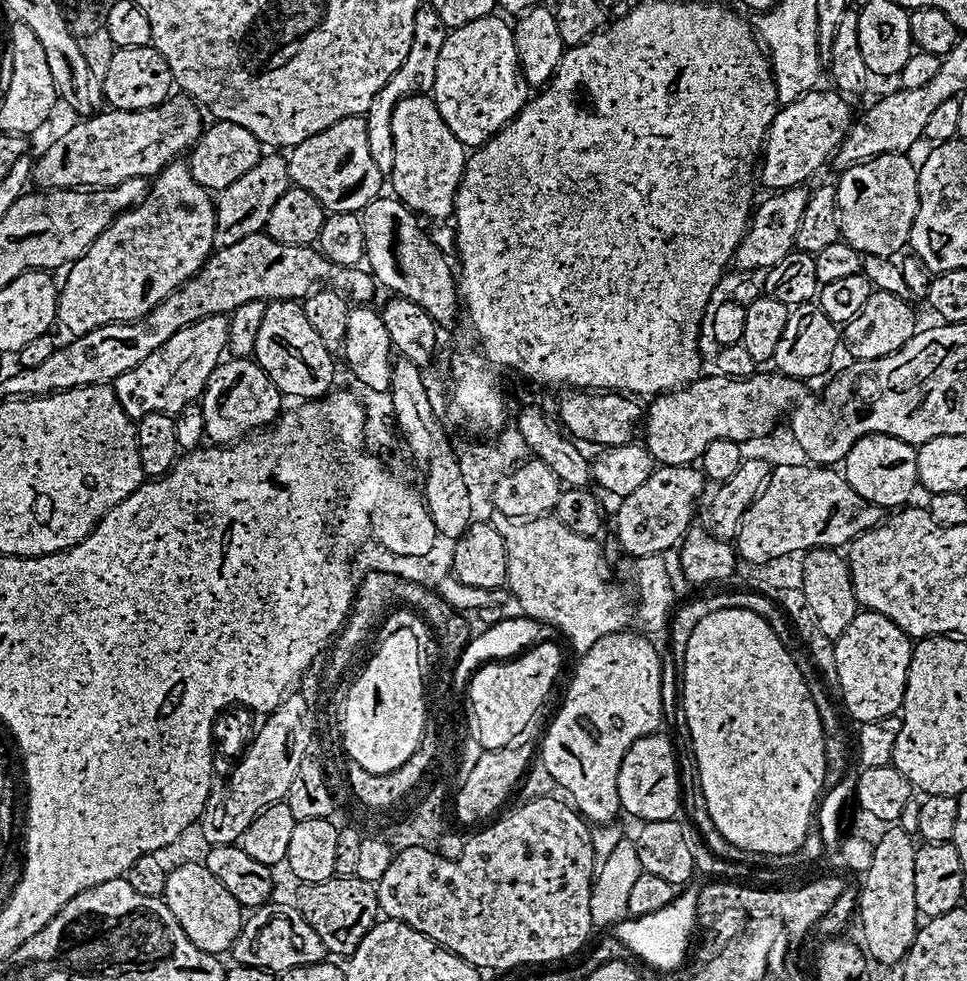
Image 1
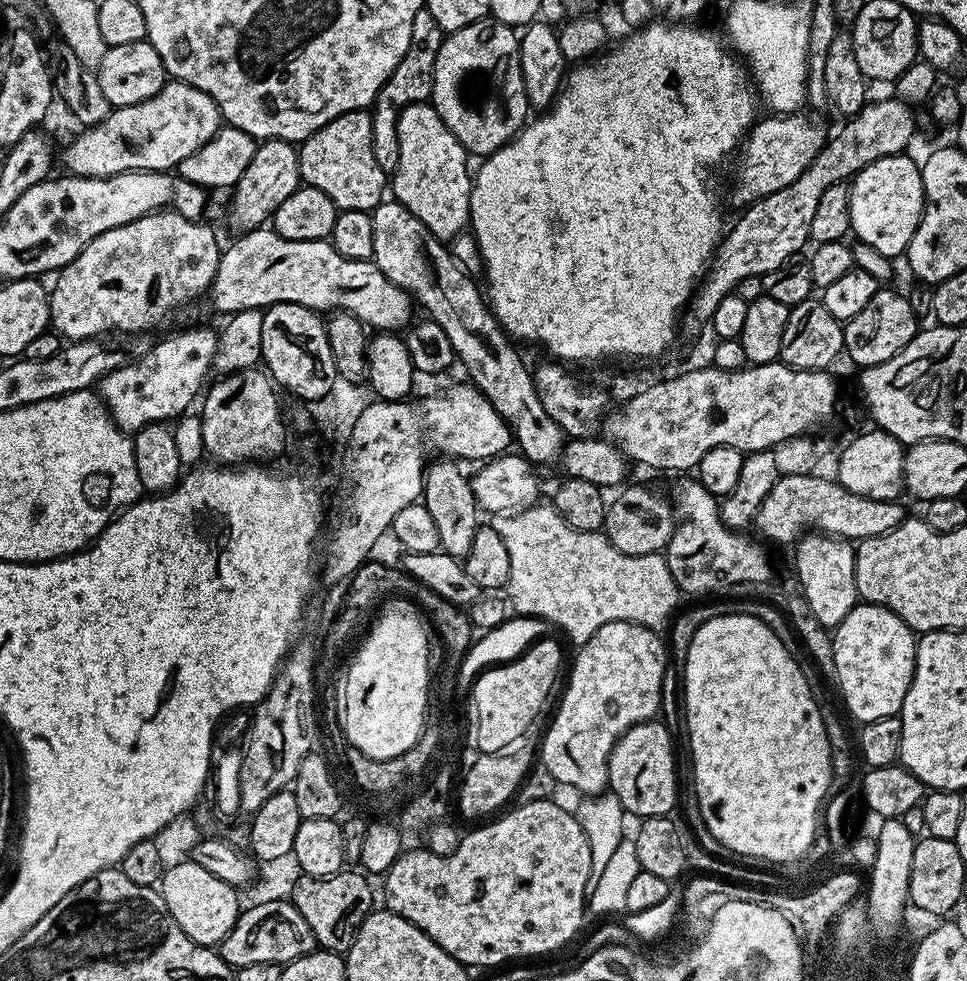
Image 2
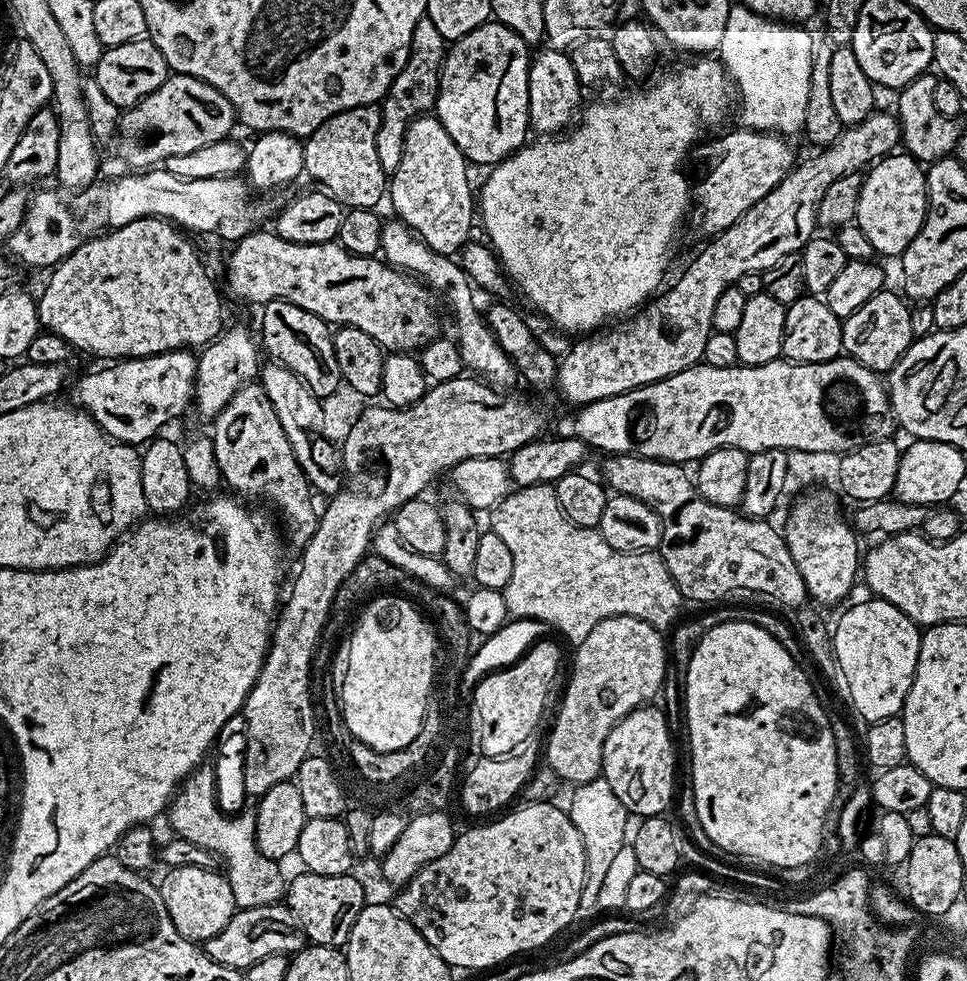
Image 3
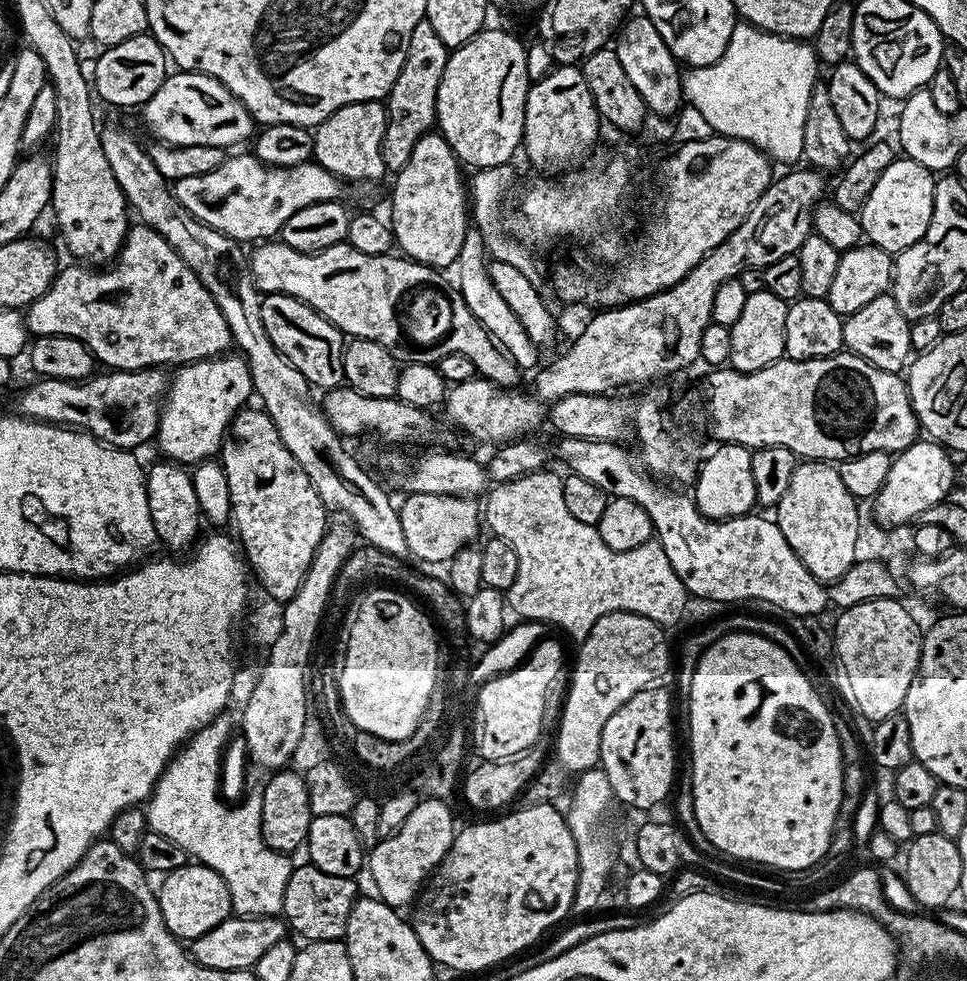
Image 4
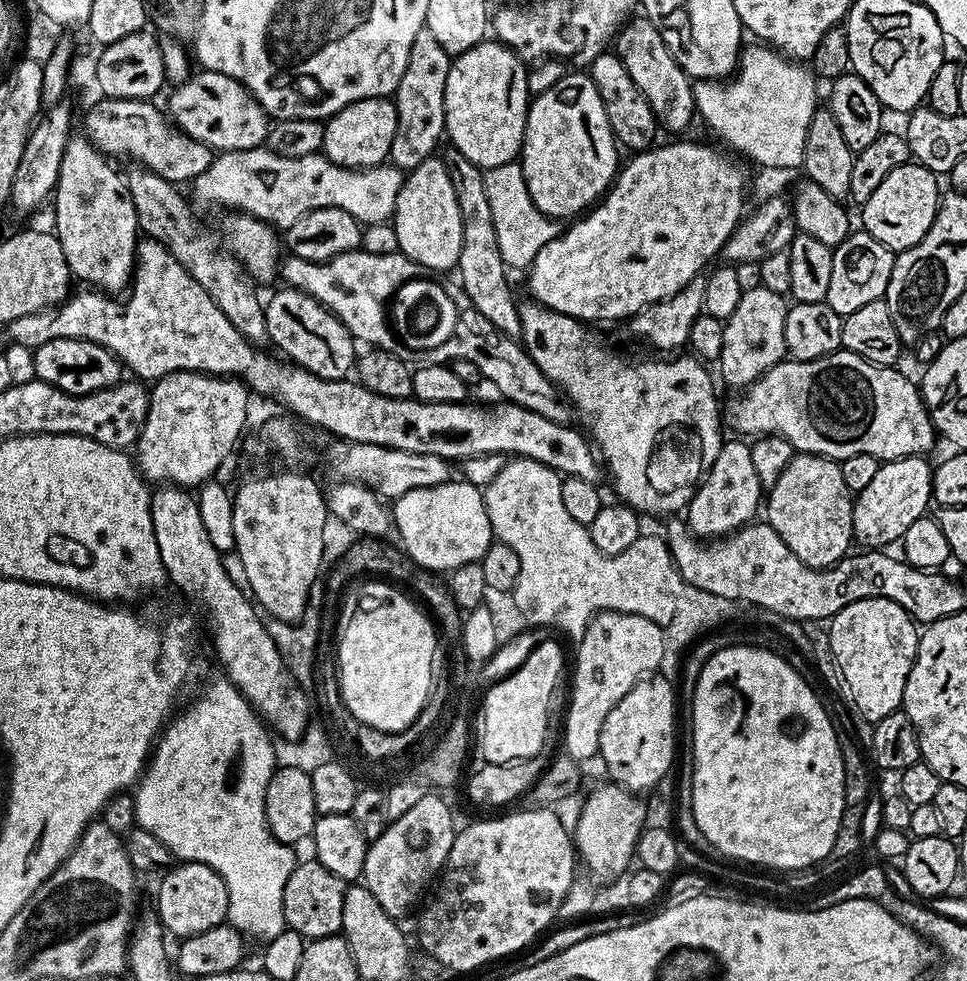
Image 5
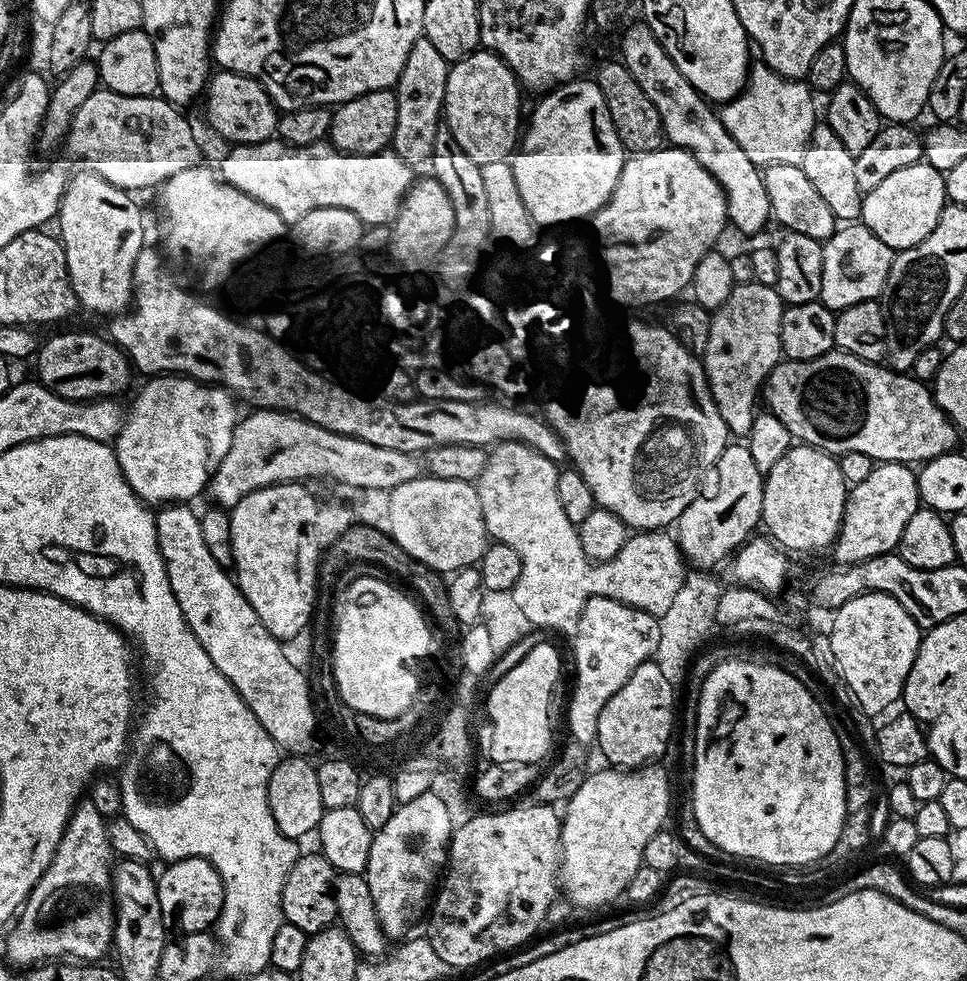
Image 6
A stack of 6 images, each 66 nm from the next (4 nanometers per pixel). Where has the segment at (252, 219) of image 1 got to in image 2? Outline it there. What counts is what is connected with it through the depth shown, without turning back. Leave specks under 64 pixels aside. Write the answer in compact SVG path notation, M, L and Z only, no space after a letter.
M266 140L257 143L254 158L250 158L250 166L246 166L246 174L238 178L236 187L230 192L232 201L228 204L228 228L232 231L231 235L244 236L250 230L265 227L278 210L278 206L282 206L282 202L286 202L286 198L290 198L290 194L294 194L294 190L301 187L301 184L300 153L295 143L287 140Z

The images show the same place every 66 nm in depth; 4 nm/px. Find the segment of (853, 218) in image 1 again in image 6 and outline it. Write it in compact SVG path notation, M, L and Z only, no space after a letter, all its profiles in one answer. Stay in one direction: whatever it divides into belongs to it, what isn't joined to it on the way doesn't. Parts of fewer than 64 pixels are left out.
M926 162L894 170L894 174L882 178L882 183L874 186L874 190L865 192L860 220L879 240L886 242L888 248L913 248L934 230L934 226L938 226L938 218L948 200L944 178L945 173Z

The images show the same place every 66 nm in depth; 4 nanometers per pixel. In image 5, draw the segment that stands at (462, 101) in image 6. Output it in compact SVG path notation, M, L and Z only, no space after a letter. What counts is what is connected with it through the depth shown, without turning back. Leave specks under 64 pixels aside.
M492 38L452 61L446 78L444 131L451 147L482 170L513 163L524 147L530 103L528 73L525 61Z

